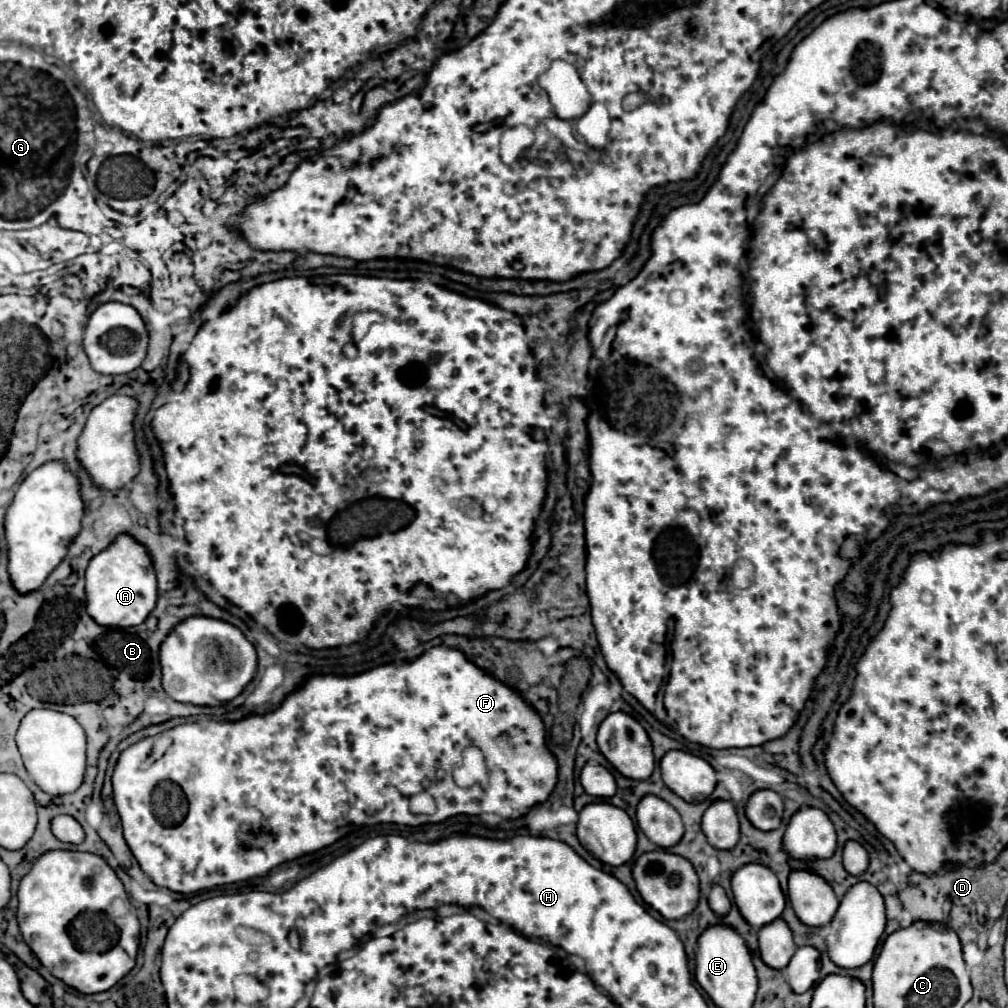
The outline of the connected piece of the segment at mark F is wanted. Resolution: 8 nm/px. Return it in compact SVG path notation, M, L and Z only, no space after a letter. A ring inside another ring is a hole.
M433 646L413 660L397 660L397 662L381 664L381 666L375 666L375 668L365 670L355 676L311 674L293 692L287 694L287 698L281 702L279 708L275 708L271 712L249 714L247 718L237 720L237 722L211 722L207 726L201 726L197 722L187 722L187 724L179 724L155 738L143 738L121 752L121 756L115 764L115 772L111 776L113 800L115 800L117 812L121 816L125 842L129 844L141 870L157 886L169 888L171 892L179 892L179 894L193 894L199 890L209 890L219 884L231 884L231 882L265 876L271 868L275 868L283 862L295 860L299 856L317 852L317 850L333 844L335 840L339 840L339 828L343 828L345 824L373 826L373 824L381 824L381 822L391 822L391 824L403 824L403 826L421 826L421 824L437 824L437 822L443 822L457 814L475 816L481 812L493 812L501 818L513 820L513 818L525 816L533 806L545 802L549 798L549 794L555 790L557 780L559 780L557 758L547 748L545 726L543 726L541 714L521 694L515 694L515 690L511 690L511 686L503 684L493 674L479 670L479 666L471 666L471 662L467 662L467 658L463 658L463 654L459 654L459 650L449 648L449 646ZM155 738L171 738L171 744L161 758L157 758L155 762L149 764L149 748L155 748ZM469 744L481 744L481 752L485 756L485 764L489 770L487 790L483 790L479 784L475 784L471 788L459 788L451 778L451 770L455 766L461 766L463 746L469 746ZM437 766L447 770L445 778L439 782L435 780ZM423 790L429 792L437 802L437 812L433 816L409 812L409 798ZM261 832L269 832L273 838L267 838L267 842L263 842L265 838L259 838Z

